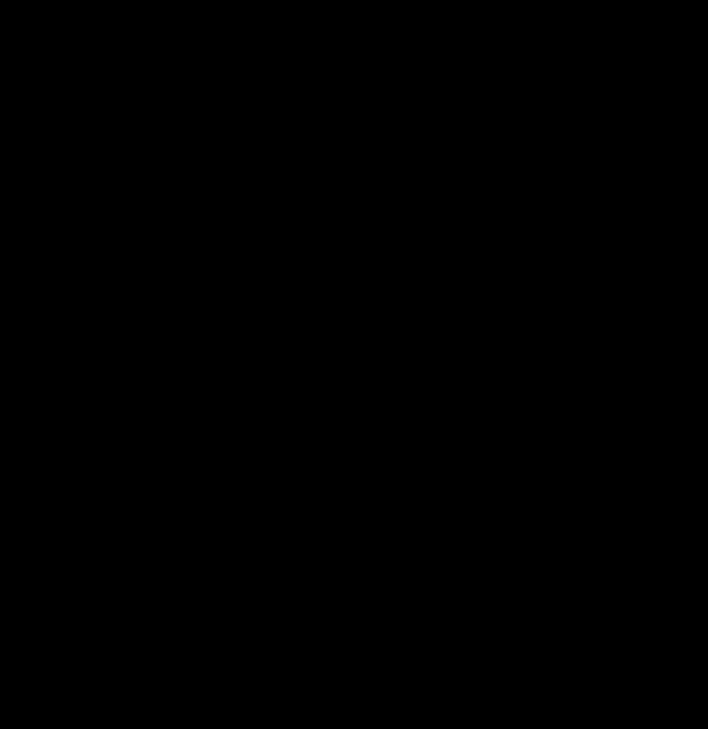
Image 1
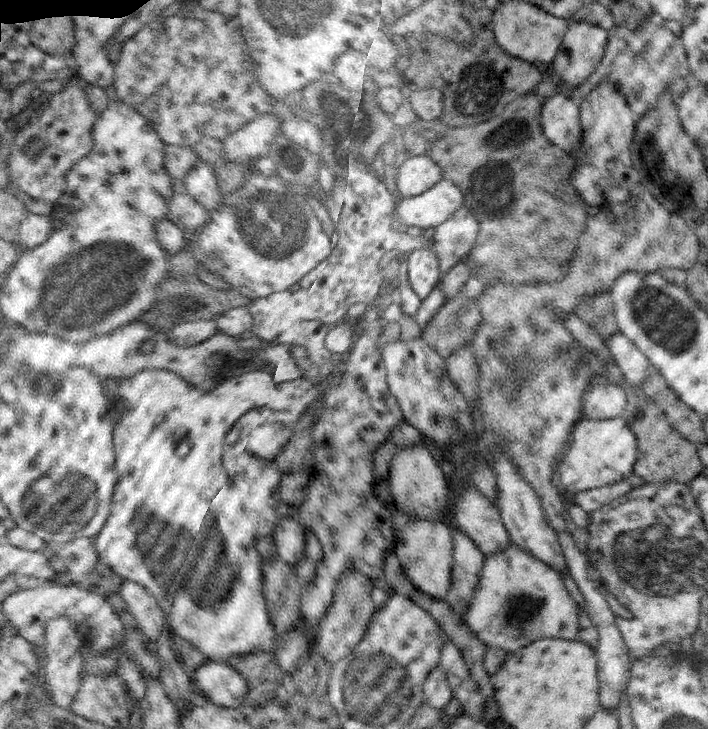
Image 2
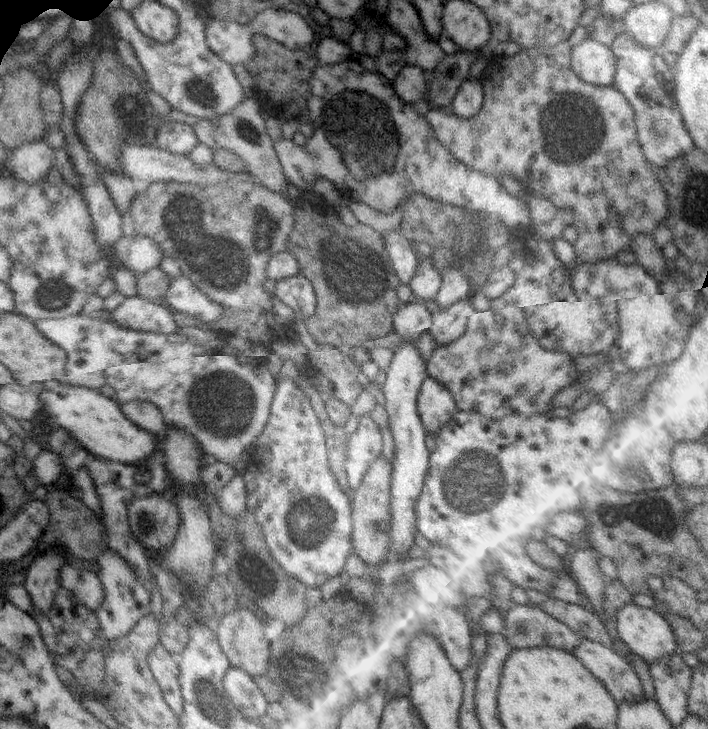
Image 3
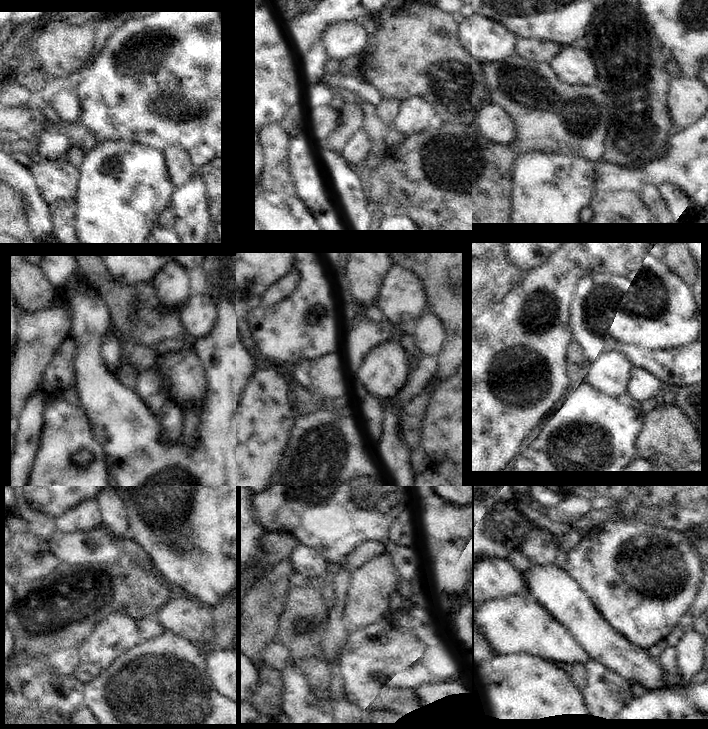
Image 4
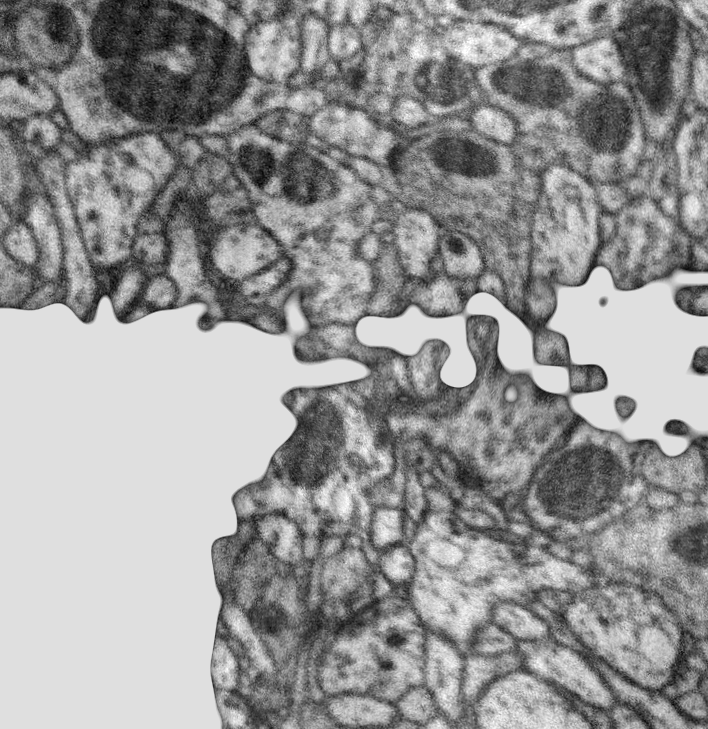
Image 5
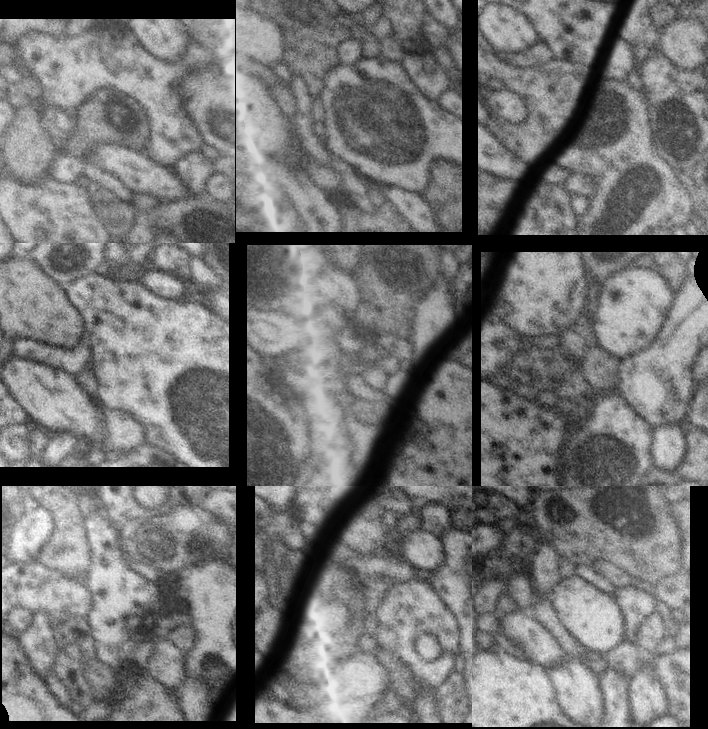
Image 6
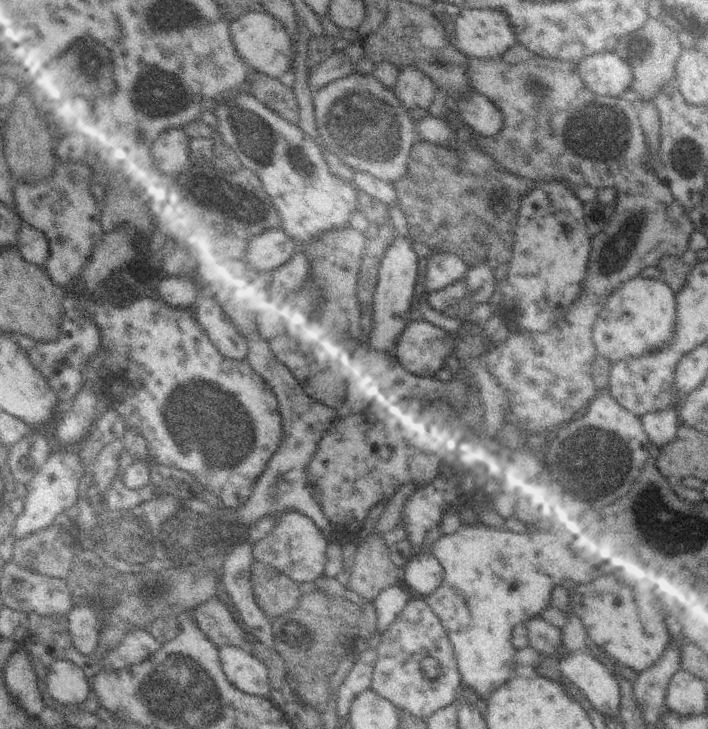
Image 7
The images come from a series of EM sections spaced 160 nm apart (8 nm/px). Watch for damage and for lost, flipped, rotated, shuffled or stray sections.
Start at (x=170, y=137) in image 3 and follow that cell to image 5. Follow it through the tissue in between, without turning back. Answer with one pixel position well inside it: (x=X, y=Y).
(x=108, y=193)

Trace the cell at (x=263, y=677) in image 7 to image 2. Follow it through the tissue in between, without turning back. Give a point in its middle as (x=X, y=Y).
(x=220, y=684)

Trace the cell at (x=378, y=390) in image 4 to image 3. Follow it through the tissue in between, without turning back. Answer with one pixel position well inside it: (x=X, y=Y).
(x=437, y=406)

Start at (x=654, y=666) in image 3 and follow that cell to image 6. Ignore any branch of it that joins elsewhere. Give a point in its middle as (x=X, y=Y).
(x=618, y=715)

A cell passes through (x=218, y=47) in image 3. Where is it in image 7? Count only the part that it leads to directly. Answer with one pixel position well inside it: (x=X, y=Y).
(x=263, y=43)

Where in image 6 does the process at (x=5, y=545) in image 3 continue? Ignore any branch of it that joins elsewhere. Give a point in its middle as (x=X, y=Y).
(x=30, y=534)

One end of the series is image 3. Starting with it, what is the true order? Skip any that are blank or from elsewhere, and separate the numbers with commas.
3, 6, 7, 5, 4, 2

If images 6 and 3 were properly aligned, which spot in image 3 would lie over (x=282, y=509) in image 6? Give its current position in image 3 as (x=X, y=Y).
(x=240, y=481)

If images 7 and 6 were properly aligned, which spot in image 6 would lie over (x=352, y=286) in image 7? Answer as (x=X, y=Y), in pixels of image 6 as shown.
(x=391, y=298)

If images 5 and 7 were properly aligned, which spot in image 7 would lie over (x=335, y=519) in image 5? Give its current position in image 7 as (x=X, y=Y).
(x=351, y=527)

